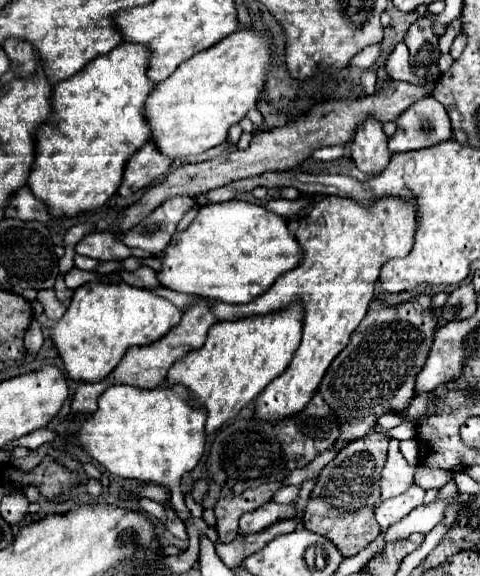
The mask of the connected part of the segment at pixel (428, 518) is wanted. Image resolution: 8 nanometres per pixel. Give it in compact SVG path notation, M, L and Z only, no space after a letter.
M457 496L451 498L451 500L435 500L435 502L427 504L427 506L415 508L415 510L413 510L411 514L407 514L403 520L399 520L399 522L393 524L391 528L383 530L387 542L393 542L393 540L397 540L397 538L405 538L405 536L409 536L409 534L413 534L413 532L423 532L423 534L427 534L431 528L435 528L435 526L443 520L443 514L445 514L447 504L451 504L451 502L455 502L455 500L457 500Z

